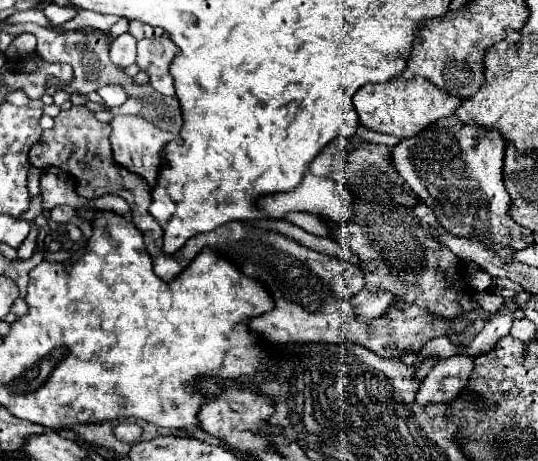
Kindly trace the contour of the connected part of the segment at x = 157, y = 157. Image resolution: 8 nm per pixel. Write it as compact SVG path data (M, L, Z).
M118 114L110 120L110 142L112 142L112 154L116 158L116 162L140 176L144 176L148 180L150 186L156 184L156 176L158 176L158 168L160 168L160 160L162 160L162 148L168 140L180 140L176 134L160 130L158 126L154 126L152 122L148 122L142 116L130 116L130 114Z

